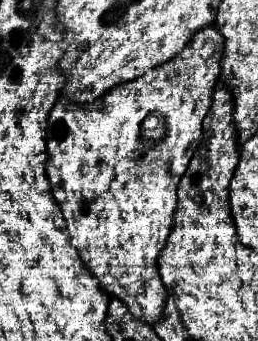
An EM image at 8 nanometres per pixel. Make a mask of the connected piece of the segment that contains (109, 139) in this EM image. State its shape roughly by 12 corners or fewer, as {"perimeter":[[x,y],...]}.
{"perimeter":[[223,37],[91,105],[55,103],[47,177],[71,245],[165,319],[179,179]]}

